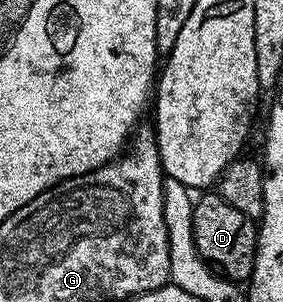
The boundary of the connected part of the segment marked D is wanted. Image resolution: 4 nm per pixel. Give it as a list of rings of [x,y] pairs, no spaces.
[[[203,194],[191,205],[193,218],[193,242],[197,246],[197,254],[218,275],[226,276],[228,280],[247,282],[251,279],[255,247],[257,246],[256,221],[245,218],[241,210],[237,210],[229,202],[225,202],[218,194]]]

